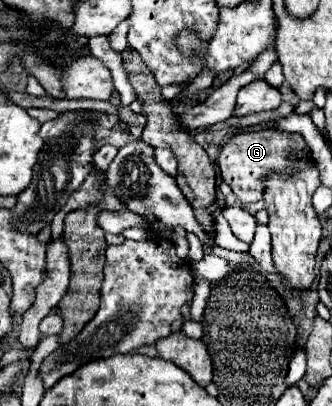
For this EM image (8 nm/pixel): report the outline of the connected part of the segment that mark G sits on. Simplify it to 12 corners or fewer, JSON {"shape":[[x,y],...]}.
{"shape":[[233,134],[219,152],[221,178],[243,202],[263,198],[263,176],[289,172],[301,136]]}

